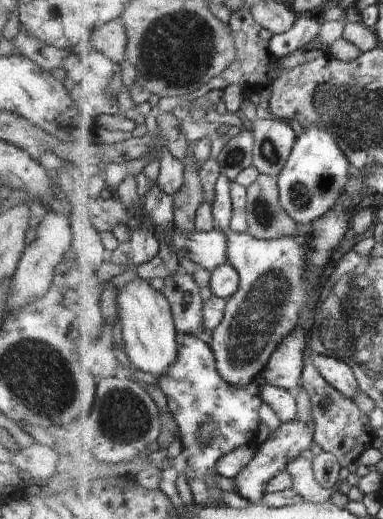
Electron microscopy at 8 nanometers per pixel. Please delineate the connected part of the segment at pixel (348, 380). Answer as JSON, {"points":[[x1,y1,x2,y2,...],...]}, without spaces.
{"points":[[316,355,315,365,321,370,321,375,341,390,345,397,355,400,359,389,361,388,355,373,355,370,348,364,348,362,341,361,335,357,327,357,327,355]]}

